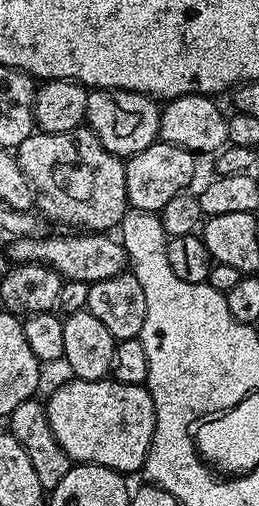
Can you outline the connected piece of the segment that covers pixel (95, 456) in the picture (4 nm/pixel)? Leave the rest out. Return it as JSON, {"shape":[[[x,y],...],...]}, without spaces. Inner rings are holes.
{"shape":[[[111,378],[103,380],[77,380],[69,379],[69,384],[64,384],[61,388],[56,388],[52,392],[52,397],[46,400],[48,410],[48,421],[50,422],[50,430],[54,430],[54,438],[58,438],[58,442],[62,446],[62,450],[66,450],[66,454],[77,464],[97,464],[98,466],[106,466],[110,470],[121,474],[129,474],[128,472],[139,473],[143,469],[146,462],[146,454],[150,450],[150,442],[154,438],[154,402],[152,396],[148,393],[147,387],[143,384],[120,384]]]}

